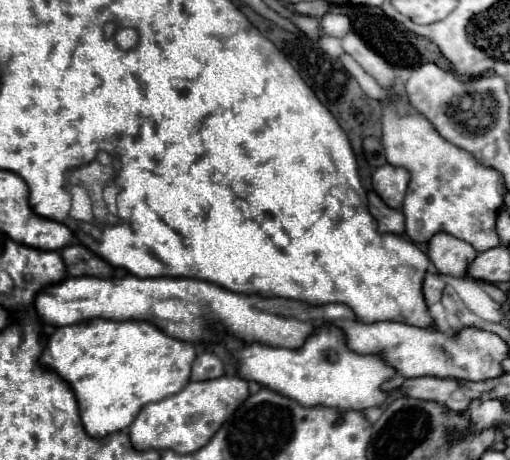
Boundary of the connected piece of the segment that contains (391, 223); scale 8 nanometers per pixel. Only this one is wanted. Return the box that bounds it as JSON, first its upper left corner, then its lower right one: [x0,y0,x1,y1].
[368,193,404,235]

